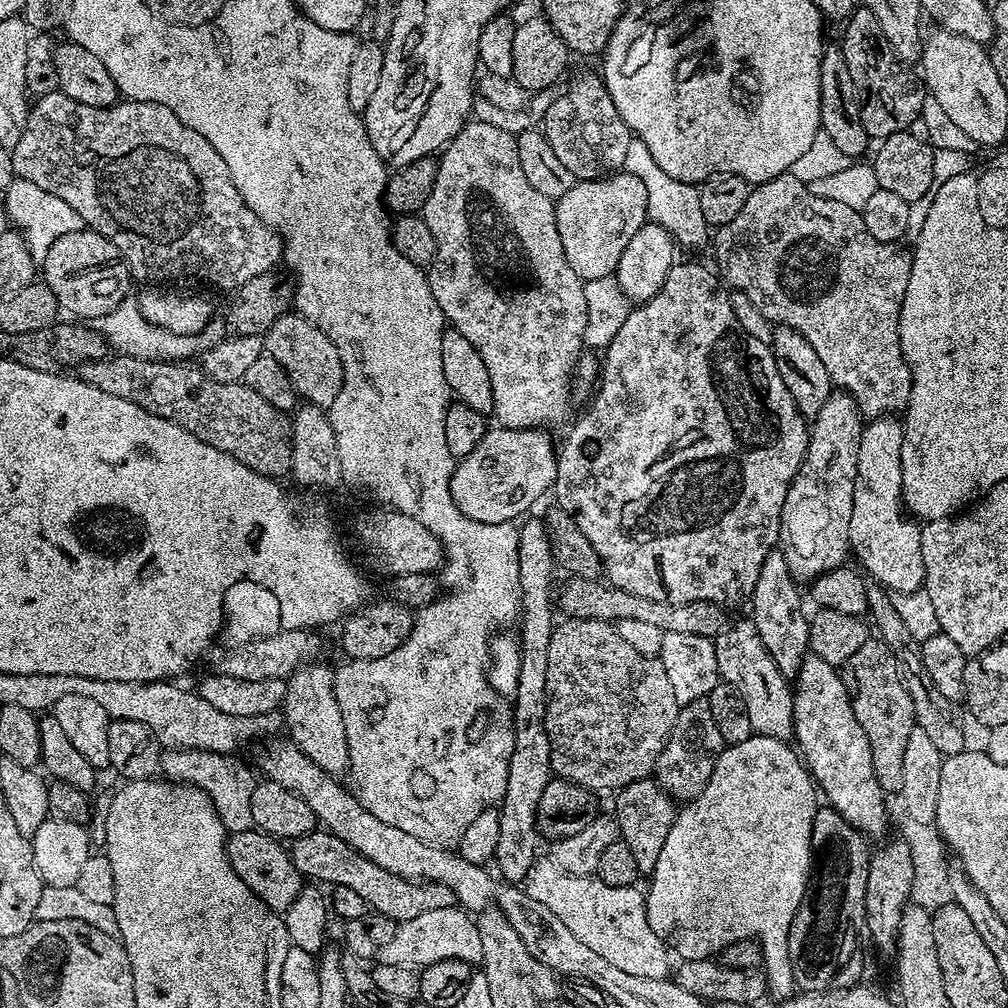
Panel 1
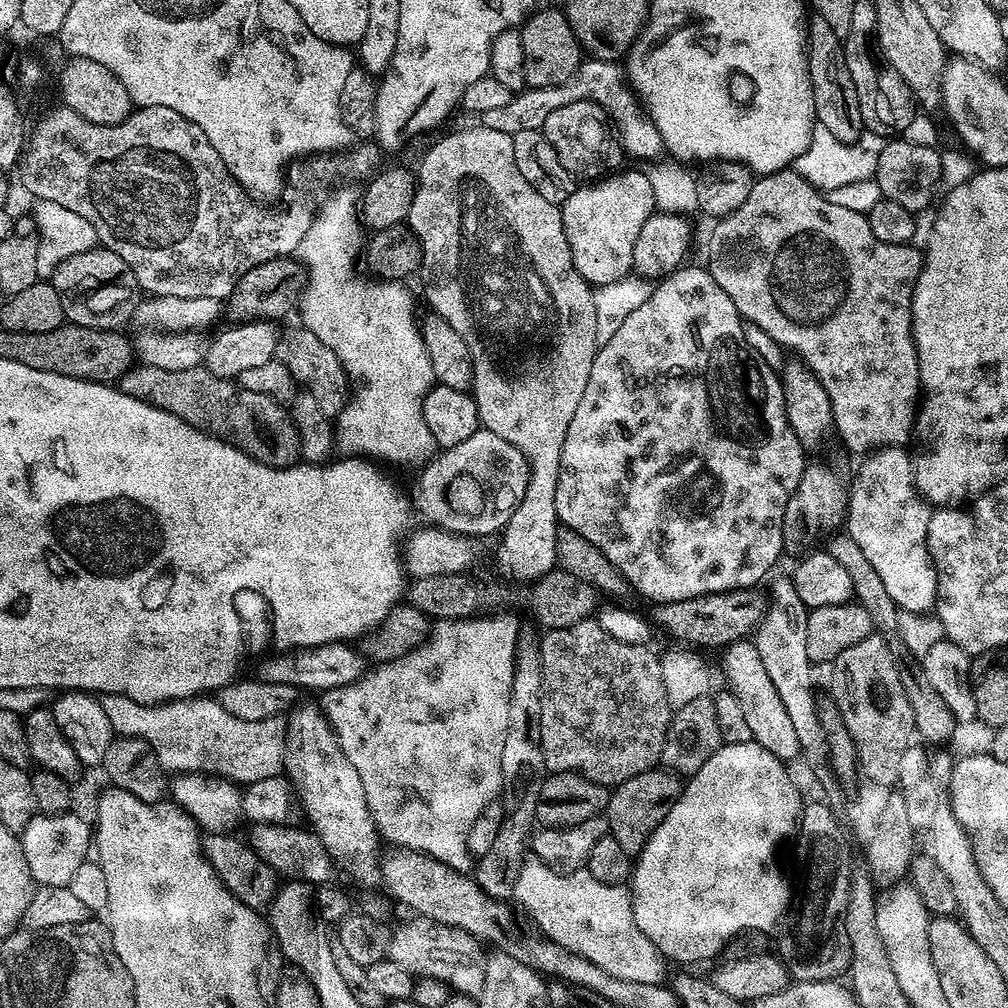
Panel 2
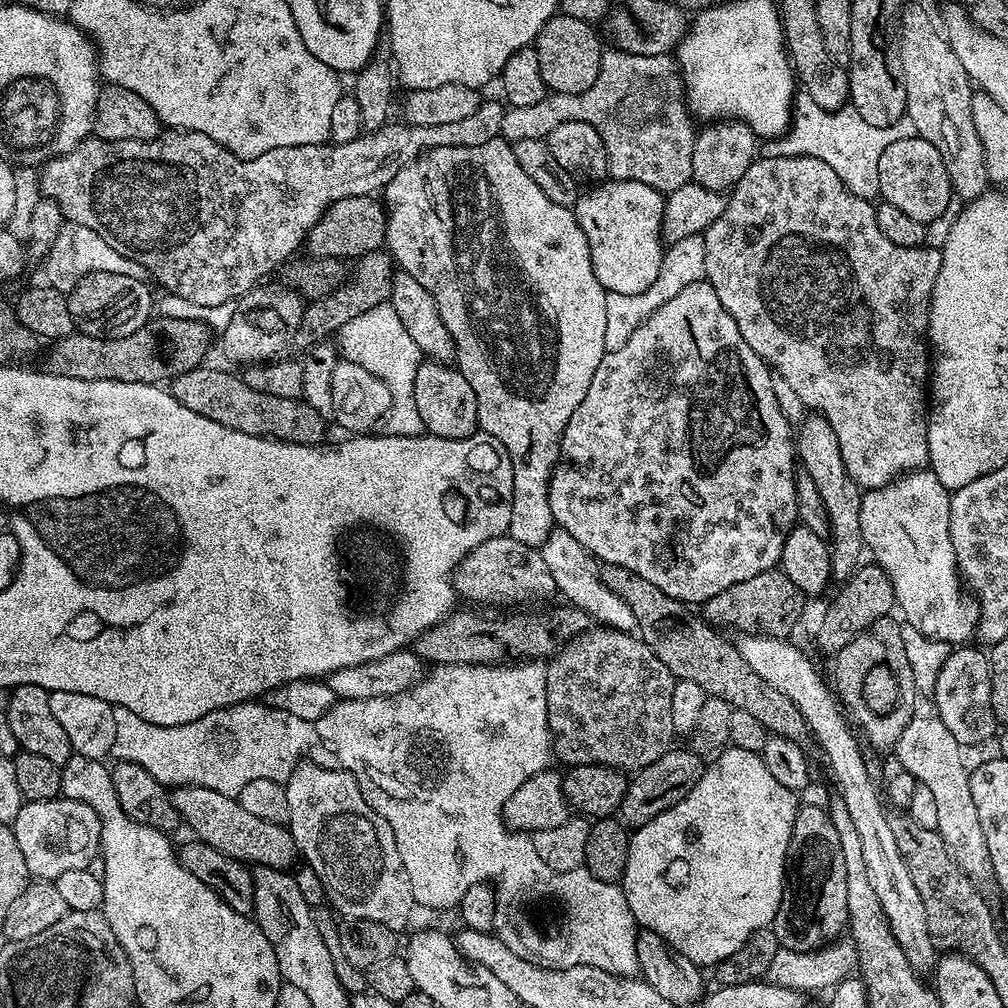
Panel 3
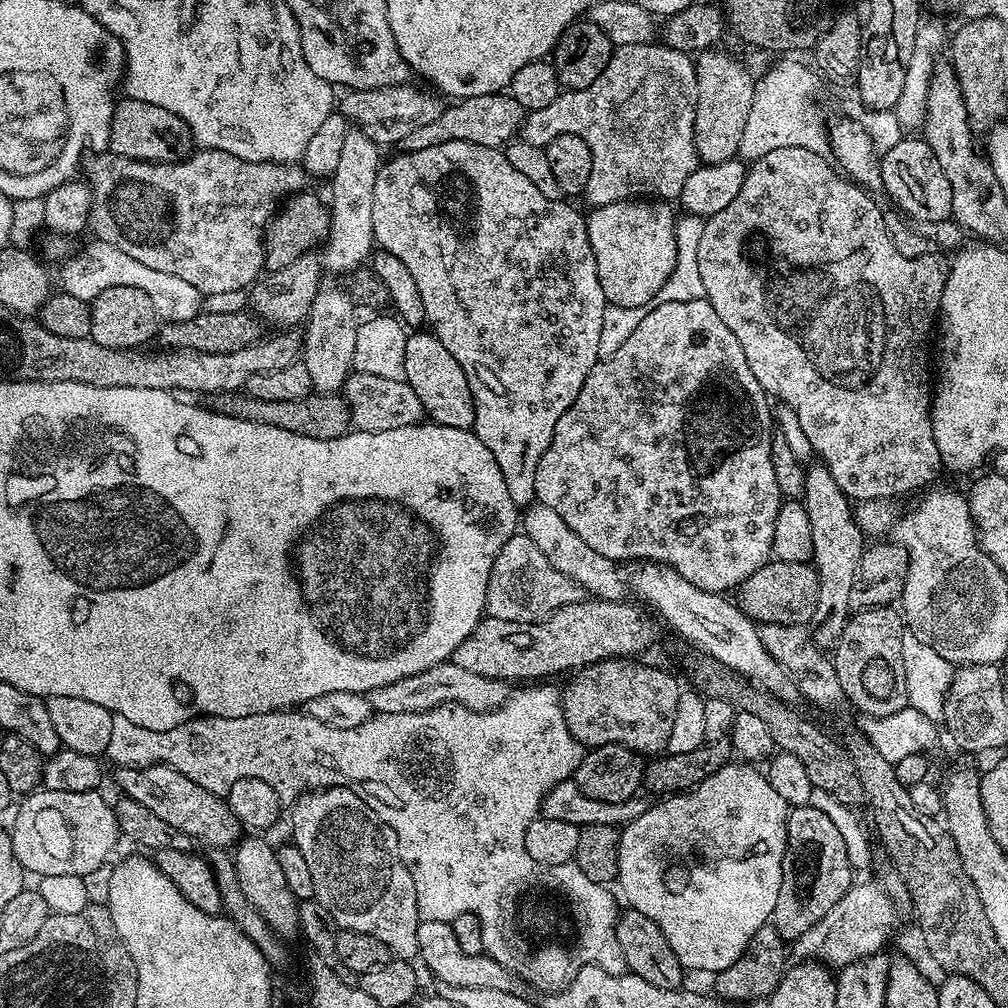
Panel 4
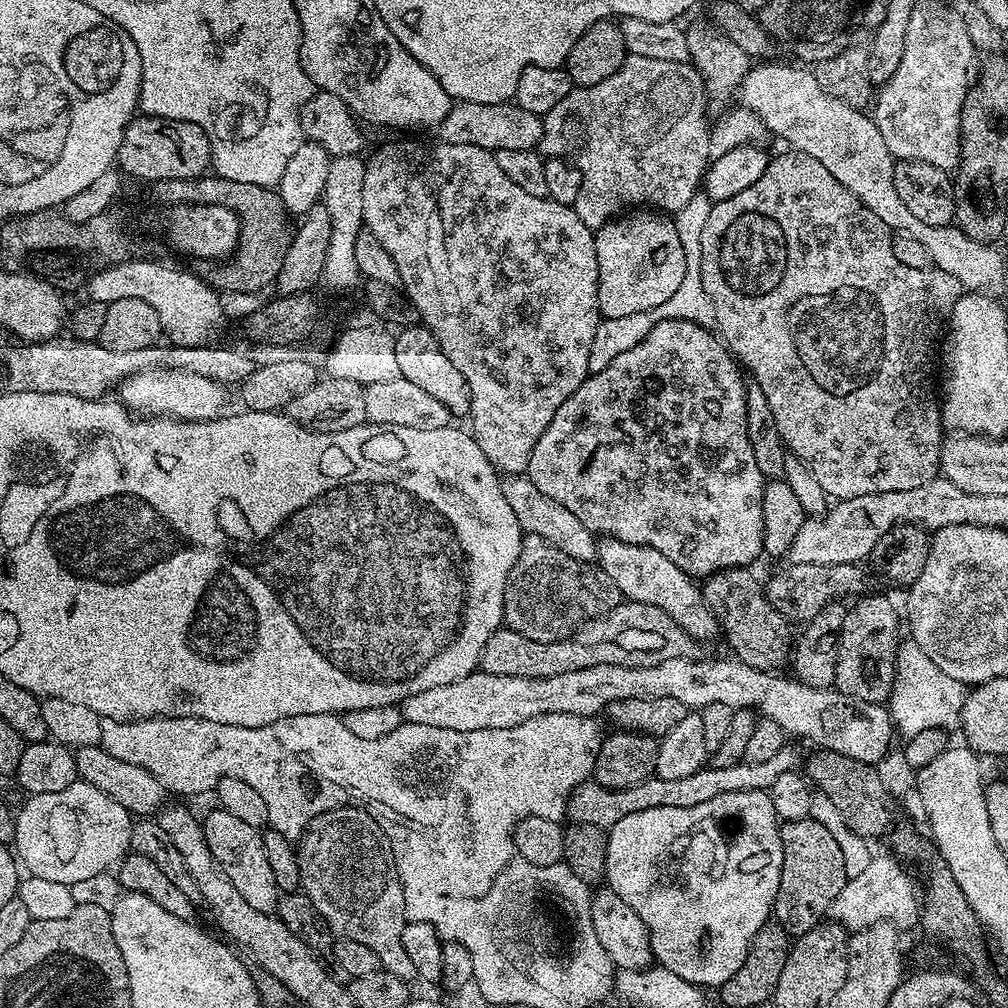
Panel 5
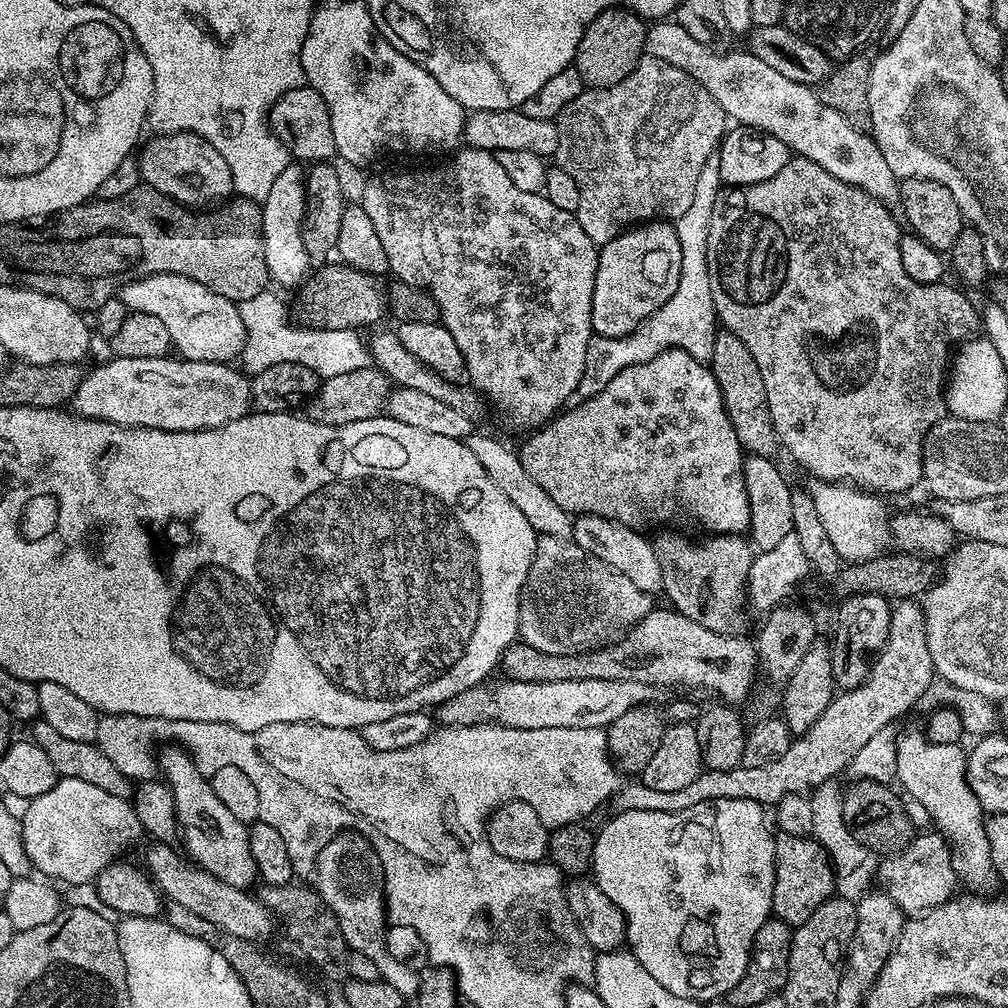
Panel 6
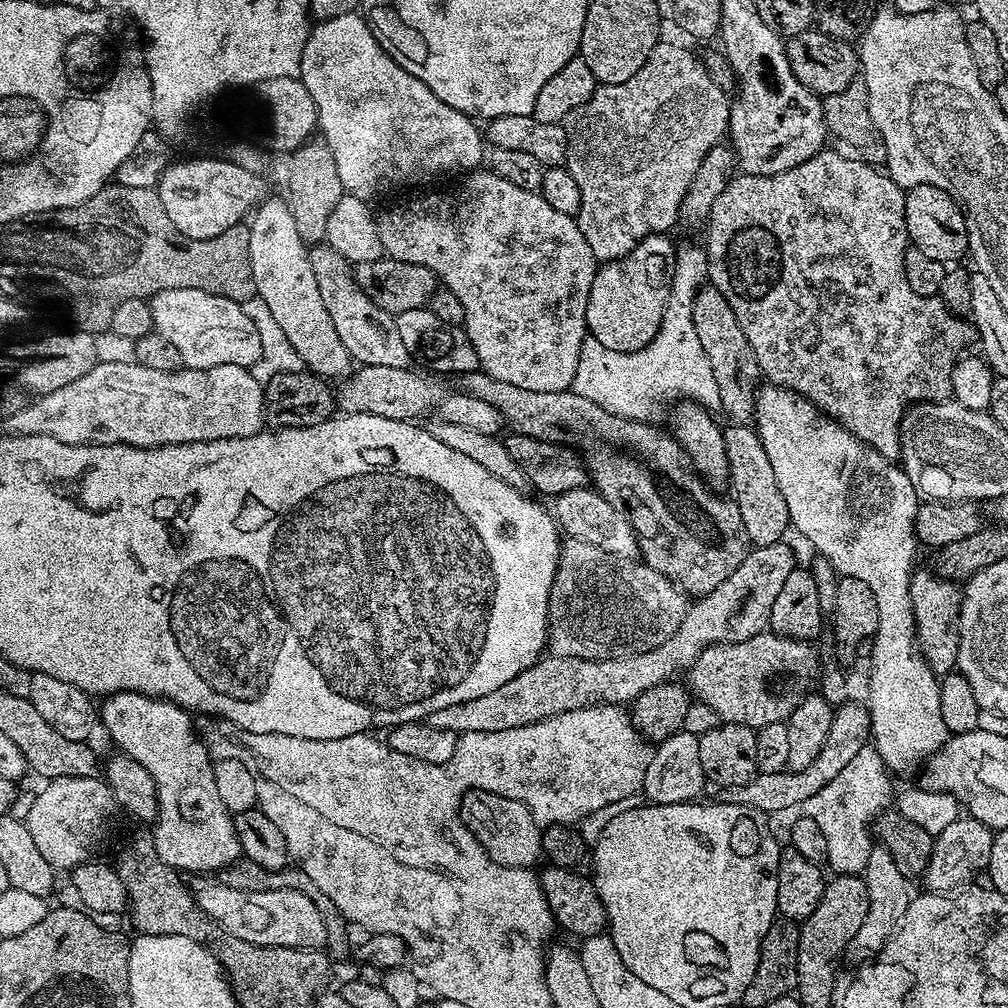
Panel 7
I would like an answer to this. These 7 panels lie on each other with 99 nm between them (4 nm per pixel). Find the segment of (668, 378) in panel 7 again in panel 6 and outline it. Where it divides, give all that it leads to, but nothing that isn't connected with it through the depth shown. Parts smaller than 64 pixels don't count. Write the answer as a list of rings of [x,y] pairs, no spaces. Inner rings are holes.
[[[707,160],[698,174],[698,183],[694,185],[694,199],[686,214],[674,221],[678,234],[678,246],[682,246],[682,270],[678,278],[678,290],[639,328],[629,336],[606,338],[593,335],[586,350],[586,366],[582,370],[582,382],[578,389],[581,397],[598,394],[626,366],[634,366],[662,354],[668,348],[680,348],[689,352],[695,360],[708,362],[712,359],[714,338],[718,331],[716,307],[710,294],[710,274],[706,258],[706,238],[710,238],[710,218],[714,214],[716,199],[722,188],[716,184],[716,160]]]

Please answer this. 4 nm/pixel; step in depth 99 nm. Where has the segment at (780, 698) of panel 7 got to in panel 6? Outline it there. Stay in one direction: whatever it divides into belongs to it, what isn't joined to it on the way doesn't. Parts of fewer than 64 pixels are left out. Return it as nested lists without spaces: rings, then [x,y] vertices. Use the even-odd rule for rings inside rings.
[[[653,607],[646,618],[623,638],[601,646],[592,652],[559,656],[542,654],[534,646],[523,642],[511,644],[504,651],[498,668],[509,680],[518,682],[566,682],[582,678],[626,680],[639,664],[660,668],[668,664],[668,680],[672,684],[685,684],[688,688],[705,688],[729,706],[740,706],[752,695],[758,680],[758,657],[755,643],[743,640],[737,634],[715,632],[671,607]]]

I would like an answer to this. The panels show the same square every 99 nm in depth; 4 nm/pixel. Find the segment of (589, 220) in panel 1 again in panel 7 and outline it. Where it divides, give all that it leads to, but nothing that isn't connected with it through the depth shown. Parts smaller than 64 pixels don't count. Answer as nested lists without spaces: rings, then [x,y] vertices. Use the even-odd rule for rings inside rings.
[[[668,234],[647,236],[630,250],[630,254],[597,267],[584,321],[588,323],[587,335],[602,342],[606,350],[637,352],[658,334],[668,305],[670,269],[676,263],[678,251],[670,237]]]

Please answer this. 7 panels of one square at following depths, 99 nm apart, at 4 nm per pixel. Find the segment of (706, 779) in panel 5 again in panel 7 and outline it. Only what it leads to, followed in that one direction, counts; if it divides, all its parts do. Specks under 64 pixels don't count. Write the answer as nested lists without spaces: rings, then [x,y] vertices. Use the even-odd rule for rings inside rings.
[[[913,571],[910,584],[918,651],[926,663],[932,665],[933,672],[947,674],[956,668],[956,655],[960,649],[956,627],[960,615],[962,592],[953,581],[945,580],[935,571],[920,571]],[[845,702],[835,709],[830,734],[826,734],[826,742],[822,746],[822,750],[814,758],[814,762],[810,762],[808,768],[803,768],[797,772],[791,770],[783,772],[757,771],[752,780],[742,786],[719,789],[719,803],[750,806],[765,814],[784,812],[787,808],[799,809],[810,797],[818,794],[818,790],[822,790],[822,786],[826,786],[826,782],[830,782],[830,778],[837,776],[850,763],[850,758],[854,758],[854,754],[858,754],[858,750],[866,747],[869,736],[870,725],[867,707],[863,703]]]

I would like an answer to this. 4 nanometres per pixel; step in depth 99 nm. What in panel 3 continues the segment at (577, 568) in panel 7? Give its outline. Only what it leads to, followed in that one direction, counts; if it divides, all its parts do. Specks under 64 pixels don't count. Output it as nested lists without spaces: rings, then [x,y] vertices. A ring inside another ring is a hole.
[[[507,534],[490,538],[467,552],[453,568],[451,582],[463,599],[465,596],[488,604],[524,604],[527,600],[544,600],[556,592],[554,578],[550,578],[539,551]]]

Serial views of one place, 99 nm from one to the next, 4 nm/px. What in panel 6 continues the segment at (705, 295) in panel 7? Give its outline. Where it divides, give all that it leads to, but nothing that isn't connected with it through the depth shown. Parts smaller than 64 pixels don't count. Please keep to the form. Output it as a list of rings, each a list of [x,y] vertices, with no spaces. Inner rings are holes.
[[[727,330],[717,331],[710,367],[718,382],[718,390],[722,392],[722,402],[730,418],[730,426],[734,426],[734,434],[738,434],[741,448],[750,456],[775,457],[778,441],[774,422],[770,418],[770,406],[766,402],[766,386],[762,386],[758,362],[754,362],[750,349],[743,344],[742,338],[738,338],[738,334]]]

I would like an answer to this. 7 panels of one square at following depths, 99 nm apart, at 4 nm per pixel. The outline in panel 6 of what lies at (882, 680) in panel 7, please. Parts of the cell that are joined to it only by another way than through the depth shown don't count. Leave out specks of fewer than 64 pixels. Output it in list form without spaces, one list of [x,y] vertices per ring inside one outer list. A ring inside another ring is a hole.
[[[813,479],[811,483],[806,495],[814,502],[818,518],[822,518],[822,526],[826,526],[826,534],[830,534],[830,542],[834,542],[834,550],[838,550],[841,561],[855,566],[885,551],[890,540],[890,511],[884,505],[883,495],[847,482]],[[923,731],[908,732],[897,739],[896,775],[899,787],[907,795],[918,798],[930,814],[932,824],[952,846],[952,861],[956,875],[969,884],[972,890],[988,890],[997,879],[992,865],[990,842],[984,829],[986,813],[968,782],[968,758],[960,744],[935,744]]]

